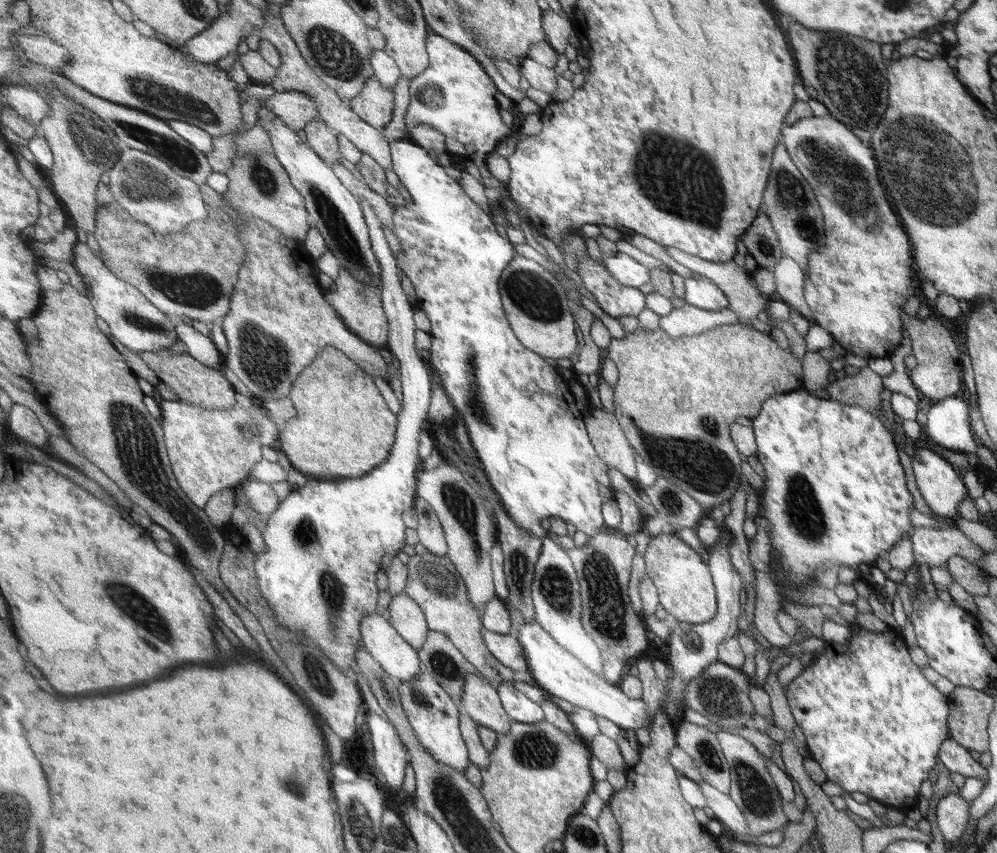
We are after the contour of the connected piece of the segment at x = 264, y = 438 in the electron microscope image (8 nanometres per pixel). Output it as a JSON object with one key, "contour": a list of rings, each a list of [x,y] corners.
{"contour":[[[163,400],[161,421],[166,437],[166,447],[170,452],[170,460],[178,482],[183,492],[202,509],[214,494],[229,487],[240,487],[244,480],[248,480],[250,472],[263,461],[263,454],[261,454],[263,446],[274,449],[278,444],[281,430],[260,402],[253,404],[249,409],[243,409],[236,404],[229,410],[207,410],[202,406],[194,406],[181,400]]]}

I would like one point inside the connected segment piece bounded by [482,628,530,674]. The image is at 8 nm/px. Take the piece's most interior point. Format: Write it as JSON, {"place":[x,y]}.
{"place":[509,651]}

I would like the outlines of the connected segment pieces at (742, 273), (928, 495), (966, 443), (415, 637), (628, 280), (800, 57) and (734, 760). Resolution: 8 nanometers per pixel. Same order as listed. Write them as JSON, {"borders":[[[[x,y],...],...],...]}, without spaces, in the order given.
{"borders":[[[[667,247],[665,250],[677,263],[688,268],[693,273],[705,276],[722,291],[729,300],[728,308],[737,315],[738,324],[751,326],[749,320],[755,319],[759,312],[766,310],[766,305],[769,301],[763,299],[757,287],[751,285],[753,284],[751,282],[751,272],[746,271],[743,267],[739,267],[732,260],[727,262],[707,262],[707,260],[682,252],[679,248]]],[[[919,448],[911,458],[911,469],[919,495],[928,504],[936,518],[951,518],[958,512],[965,486],[961,484],[959,474],[951,468],[941,456],[931,450]]],[[[953,396],[936,401],[926,412],[926,420],[923,427],[929,440],[951,452],[976,454],[963,400]]],[[[403,593],[392,598],[388,609],[393,626],[415,650],[426,644],[431,630],[422,606]]],[[[620,253],[613,257],[604,258],[604,264],[608,265],[612,275],[615,275],[621,284],[637,289],[649,289],[652,270],[639,264],[631,256]]],[[[797,22],[787,26],[791,50],[795,50],[799,76],[805,86],[817,92],[817,100],[833,119],[847,127],[871,132],[887,109],[887,81],[885,64],[879,54],[879,44],[837,32],[807,30]]],[[[719,730],[716,733],[716,740],[720,744],[720,749],[728,764],[728,795],[743,813],[747,834],[752,837],[759,837],[771,831],[782,831],[785,824],[789,824],[789,822],[785,820],[785,814],[781,812],[781,800],[777,794],[777,787],[767,770],[764,758],[757,754],[757,750],[747,740],[743,740],[735,732]]]]}

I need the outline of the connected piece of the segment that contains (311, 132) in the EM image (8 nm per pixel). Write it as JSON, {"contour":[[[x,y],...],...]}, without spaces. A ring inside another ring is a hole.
{"contour":[[[322,118],[315,119],[304,128],[308,144],[329,165],[337,164],[341,160],[342,152],[338,138],[331,134],[329,126]]]}

